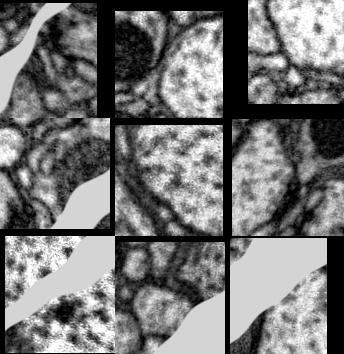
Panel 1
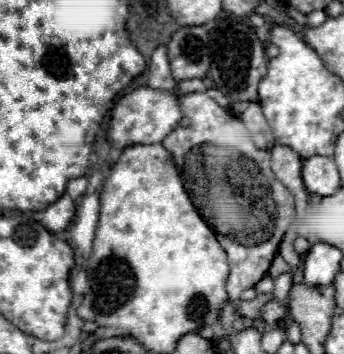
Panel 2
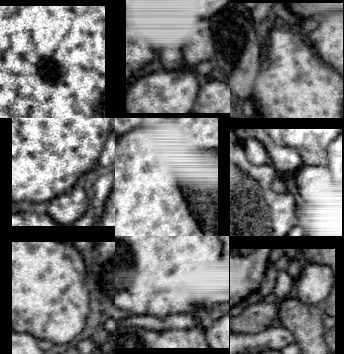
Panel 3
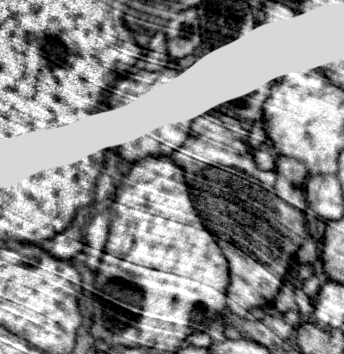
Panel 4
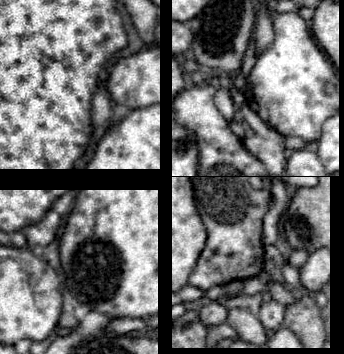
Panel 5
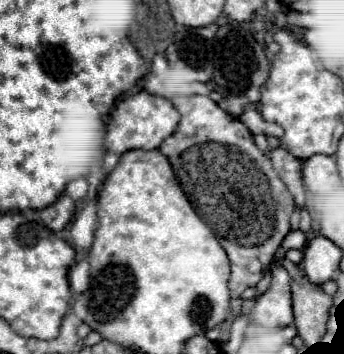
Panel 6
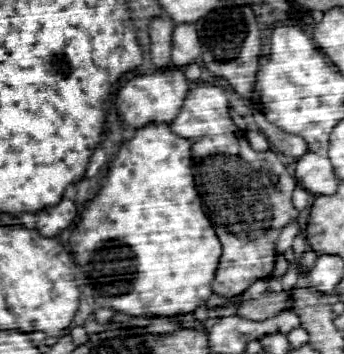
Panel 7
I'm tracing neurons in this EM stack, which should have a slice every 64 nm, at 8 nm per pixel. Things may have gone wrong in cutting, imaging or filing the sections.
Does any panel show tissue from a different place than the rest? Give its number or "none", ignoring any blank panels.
none

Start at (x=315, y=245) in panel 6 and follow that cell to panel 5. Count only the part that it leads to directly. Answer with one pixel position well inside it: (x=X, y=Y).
(x=320, y=269)

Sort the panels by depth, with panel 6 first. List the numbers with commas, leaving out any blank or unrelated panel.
6, 2, 4, 3, 7, 1, 5

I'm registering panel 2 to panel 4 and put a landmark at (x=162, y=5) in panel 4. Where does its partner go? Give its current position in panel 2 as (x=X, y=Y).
(x=165, y=15)

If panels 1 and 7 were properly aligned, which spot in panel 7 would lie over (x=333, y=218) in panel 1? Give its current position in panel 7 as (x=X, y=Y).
(x=210, y=131)

